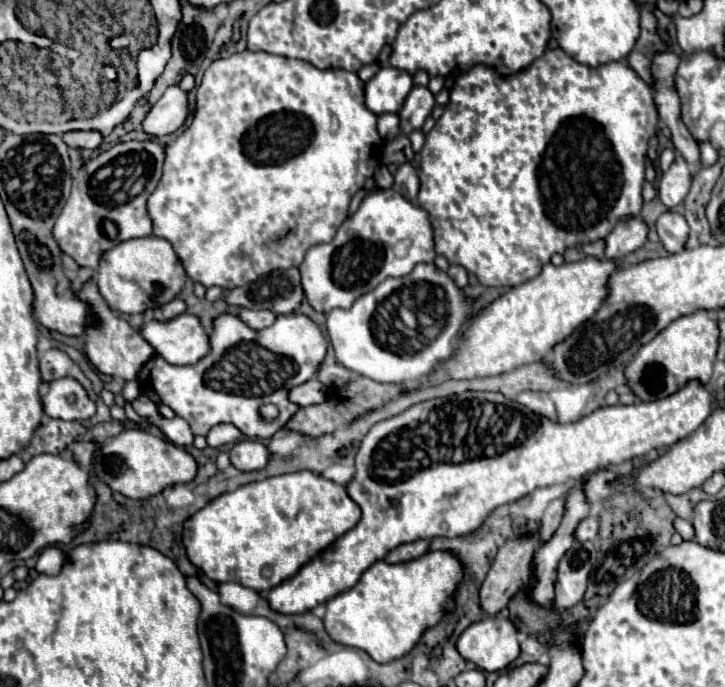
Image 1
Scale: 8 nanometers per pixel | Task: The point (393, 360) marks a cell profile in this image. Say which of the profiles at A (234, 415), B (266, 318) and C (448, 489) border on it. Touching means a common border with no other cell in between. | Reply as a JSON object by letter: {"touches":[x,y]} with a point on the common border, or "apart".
{"A":{"touches":[327,339]},"B":"apart","C":"apart"}

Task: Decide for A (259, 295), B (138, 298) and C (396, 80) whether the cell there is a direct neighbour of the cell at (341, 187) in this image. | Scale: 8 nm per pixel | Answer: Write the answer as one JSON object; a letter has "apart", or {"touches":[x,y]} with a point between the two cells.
{"A":{"touches":[261,276]},"B":{"touches":[175,251]},"C":{"touches":[366,103]}}

